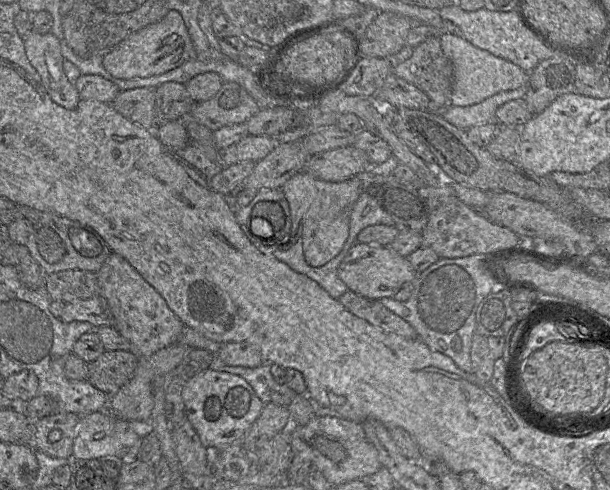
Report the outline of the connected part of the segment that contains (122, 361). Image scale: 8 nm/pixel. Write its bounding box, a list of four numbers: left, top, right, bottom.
[87,351,139,395]

